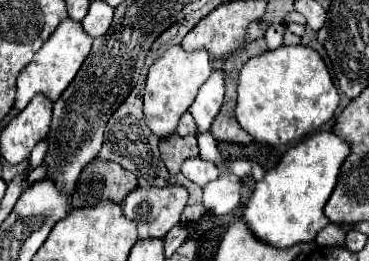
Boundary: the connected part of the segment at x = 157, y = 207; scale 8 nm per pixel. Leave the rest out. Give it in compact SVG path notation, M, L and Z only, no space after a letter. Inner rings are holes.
M182 186L136 188L124 200L124 216L138 226L140 238L164 238L182 216L188 192Z

